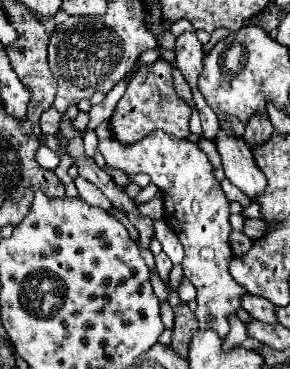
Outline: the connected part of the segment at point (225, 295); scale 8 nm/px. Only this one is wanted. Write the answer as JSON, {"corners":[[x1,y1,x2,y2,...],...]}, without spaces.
{"corners":[[155,130,131,146,123,146,113,138,107,138,99,142,99,152,103,154,107,166,127,174,145,172,161,190,165,202,163,220,167,220,167,224,179,236,185,248,185,258,181,262,183,274,197,288,195,318,199,328,215,330,221,338,225,338,229,332,227,316,241,308,241,296,245,290,229,274,229,260,233,256,229,246,229,200,225,198,205,152,197,144,179,140,163,130]]}

